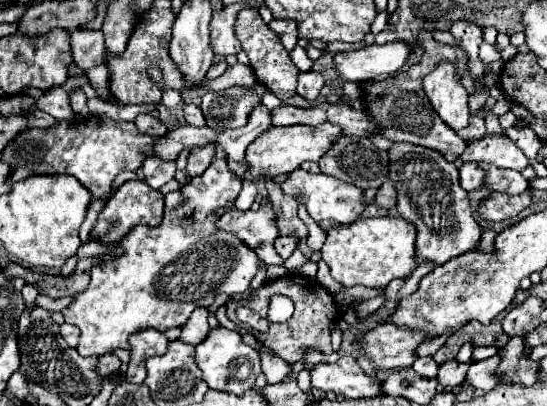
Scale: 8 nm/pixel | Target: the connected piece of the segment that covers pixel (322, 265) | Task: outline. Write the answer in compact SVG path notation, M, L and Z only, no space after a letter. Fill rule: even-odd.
M320 260L317 265L318 271L316 274L316 281L323 287L326 287L330 292L338 292L342 288L342 285L332 278L330 269L326 263L323 260Z

